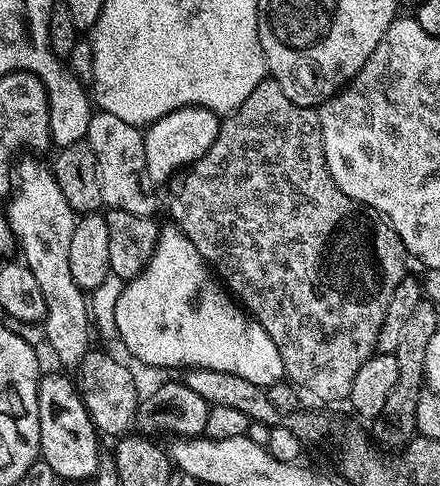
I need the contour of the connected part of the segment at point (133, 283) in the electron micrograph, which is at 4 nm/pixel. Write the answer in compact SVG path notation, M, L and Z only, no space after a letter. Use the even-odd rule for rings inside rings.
M168 223L160 226L155 251L151 259L143 267L143 271L138 277L130 277L121 286L121 294L118 303L115 304L115 323L117 324L117 337L122 341L135 356L141 361L146 361L149 365L181 365L180 367L198 367L200 369L214 369L215 371L227 371L231 375L243 375L243 379L251 379L251 383L262 387L270 387L278 384L285 377L283 367L283 355L279 355L279 347L275 347L275 339L267 335L267 331L231 296L224 284L211 272L210 266L199 255L195 243L187 237L181 228L176 224Z

